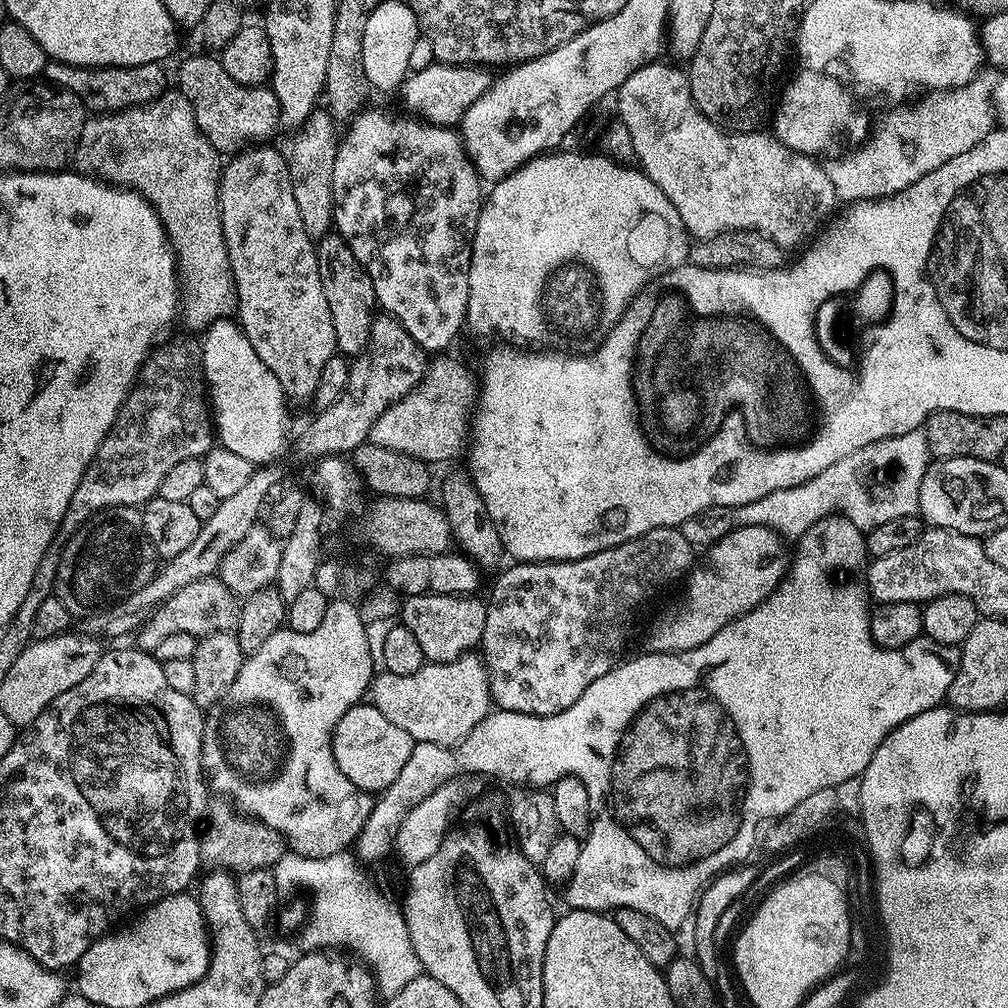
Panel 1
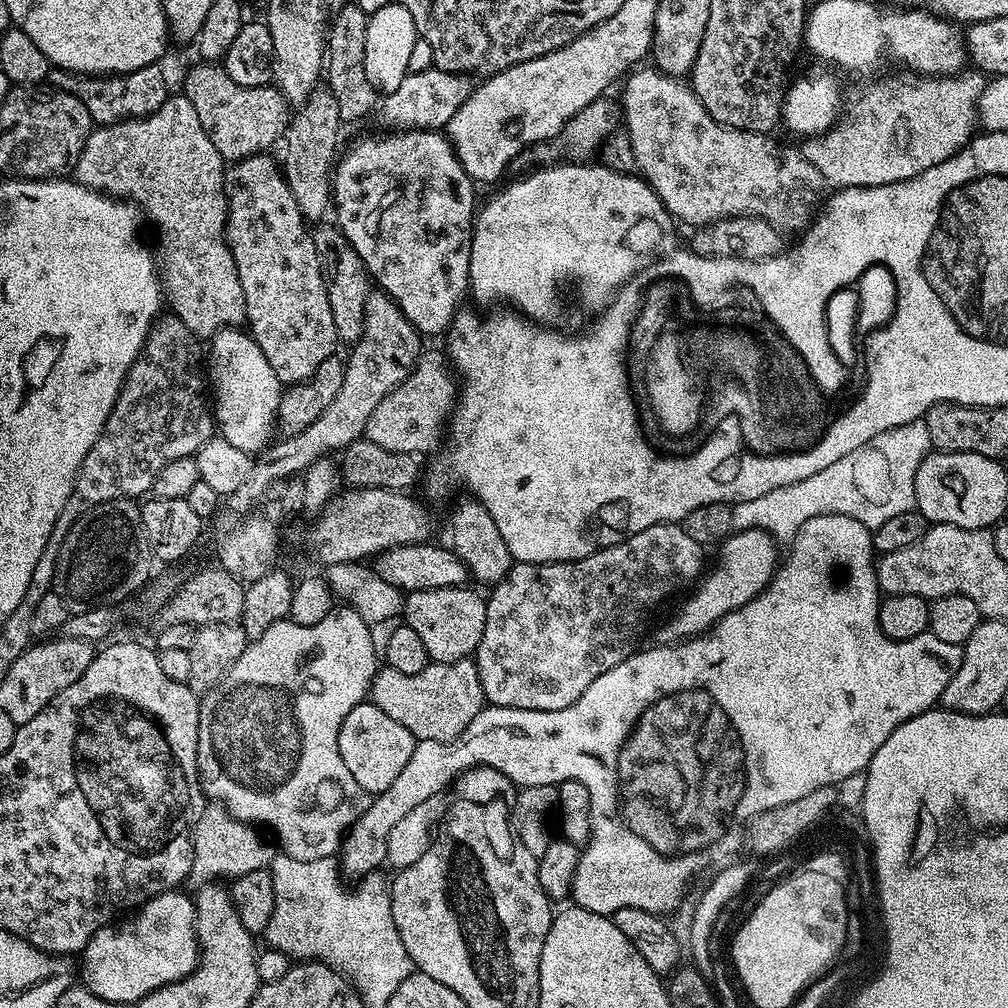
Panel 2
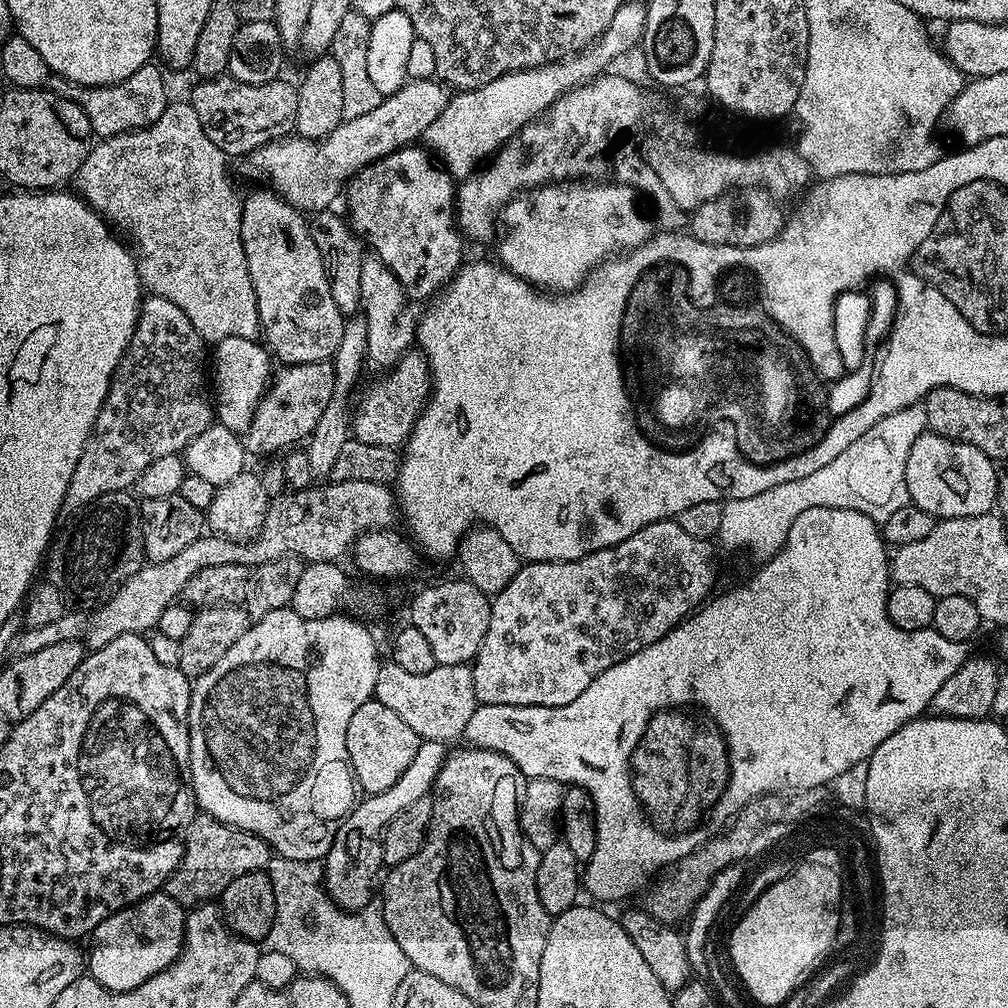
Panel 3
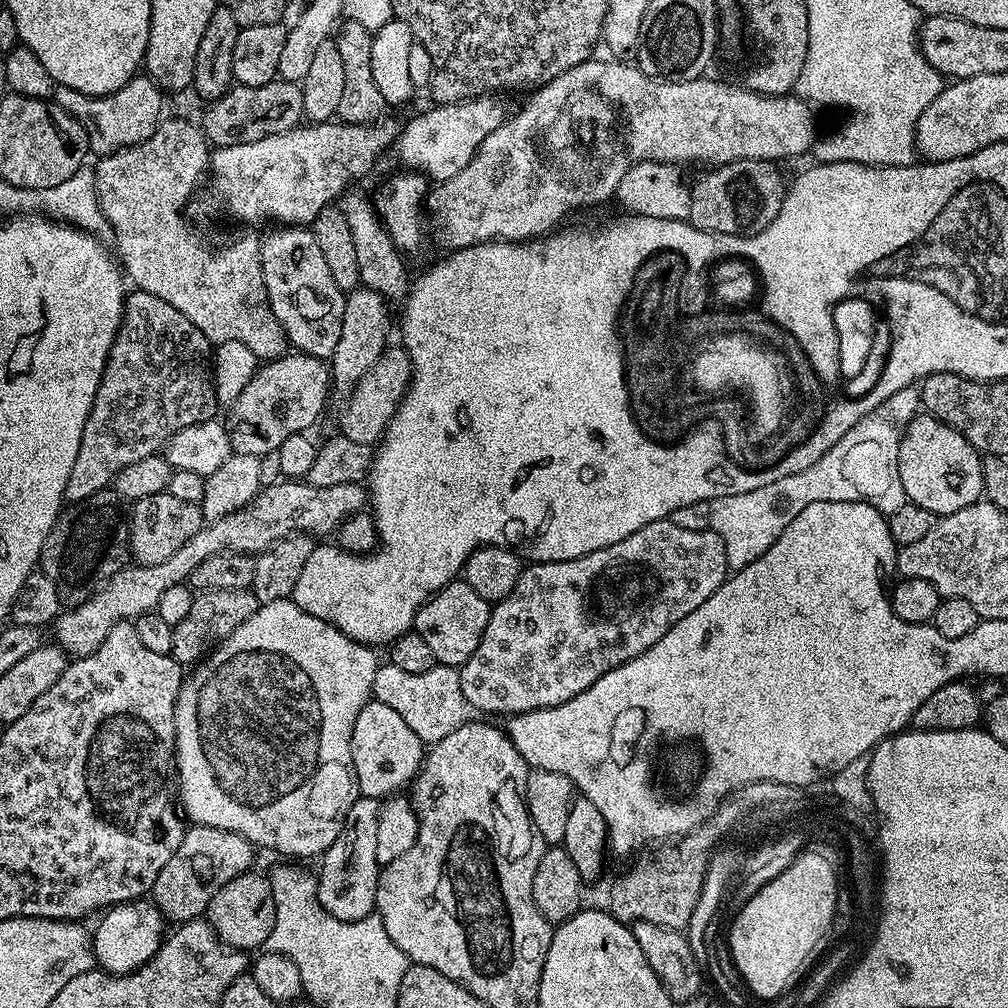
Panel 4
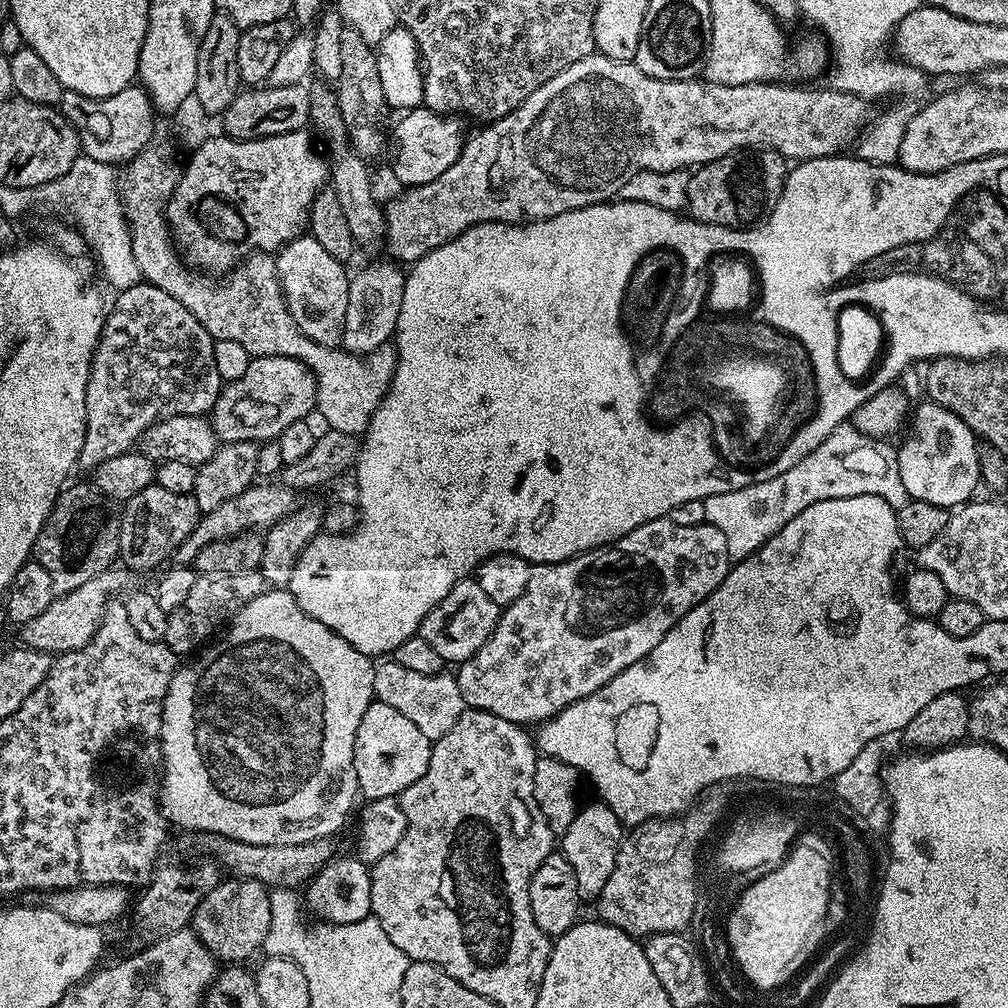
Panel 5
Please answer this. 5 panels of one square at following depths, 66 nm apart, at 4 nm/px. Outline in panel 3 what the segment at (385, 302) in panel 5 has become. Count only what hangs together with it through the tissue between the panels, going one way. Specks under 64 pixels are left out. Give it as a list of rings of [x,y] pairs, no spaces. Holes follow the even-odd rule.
[[[362,316],[349,317],[344,324],[342,340],[333,356],[335,366],[335,382],[333,397],[325,407],[325,413],[318,418],[318,425],[308,439],[306,451],[310,458],[310,470],[313,479],[322,480],[329,477],[341,453],[342,446],[350,438],[350,394],[357,384],[362,370],[364,371],[368,351],[366,350],[366,332],[368,324]]]

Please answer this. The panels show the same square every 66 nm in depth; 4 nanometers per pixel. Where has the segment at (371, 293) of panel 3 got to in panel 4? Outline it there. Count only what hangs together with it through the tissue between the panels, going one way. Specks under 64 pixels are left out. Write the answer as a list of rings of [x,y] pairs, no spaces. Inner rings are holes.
[[[344,194],[339,197],[339,215],[344,217],[344,224],[350,226],[350,238],[354,240],[354,254],[356,265],[360,271],[360,284],[367,291],[377,292],[383,296],[385,301],[403,301],[408,295],[410,287],[410,275],[404,269],[401,253],[394,246],[388,231],[380,222],[380,216],[376,213],[376,207],[371,199],[364,196],[348,196]]]

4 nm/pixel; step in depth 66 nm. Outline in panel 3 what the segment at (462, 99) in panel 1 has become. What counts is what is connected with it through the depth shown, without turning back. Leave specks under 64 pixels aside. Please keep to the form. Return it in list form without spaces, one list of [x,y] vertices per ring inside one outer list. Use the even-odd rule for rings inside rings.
[[[409,80],[403,84],[394,96],[386,96],[381,99],[370,114],[361,116],[349,116],[340,121],[340,125],[334,130],[330,130],[328,136],[321,140],[307,140],[295,134],[287,138],[271,140],[269,144],[263,144],[260,148],[249,152],[243,161],[244,172],[252,180],[265,180],[267,187],[276,195],[280,196],[287,204],[294,205],[304,214],[315,214],[333,207],[332,203],[336,199],[341,199],[346,185],[352,177],[358,175],[367,164],[373,164],[375,160],[381,160],[383,156],[388,156],[397,148],[407,148],[415,145],[423,137],[424,131],[446,110],[450,99],[450,92],[439,80]]]

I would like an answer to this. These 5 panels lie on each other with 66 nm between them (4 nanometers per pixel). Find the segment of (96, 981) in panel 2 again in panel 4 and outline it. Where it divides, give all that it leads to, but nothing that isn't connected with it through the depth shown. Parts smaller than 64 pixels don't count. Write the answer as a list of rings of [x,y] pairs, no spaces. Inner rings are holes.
[[[151,899],[130,900],[126,904],[117,904],[99,917],[100,925],[91,933],[92,950],[96,953],[96,964],[103,971],[114,976],[127,976],[129,972],[150,962],[156,954],[157,947],[164,943],[165,933],[156,932],[158,908]]]

